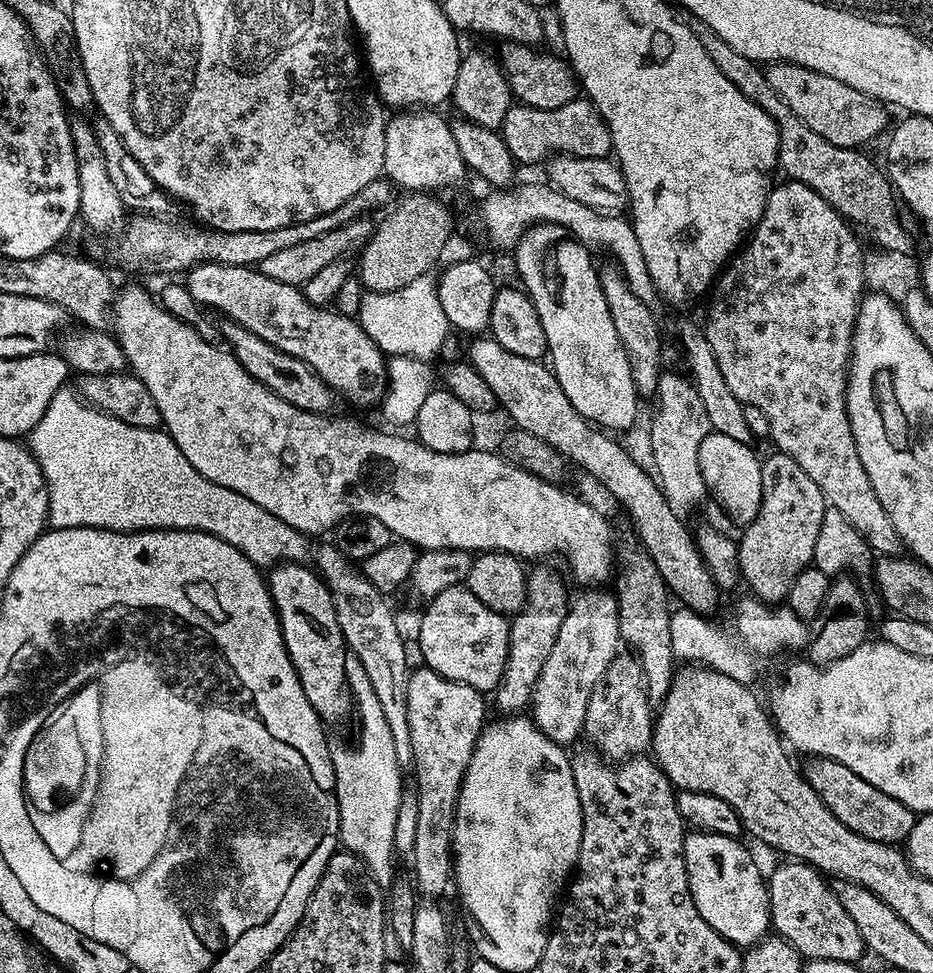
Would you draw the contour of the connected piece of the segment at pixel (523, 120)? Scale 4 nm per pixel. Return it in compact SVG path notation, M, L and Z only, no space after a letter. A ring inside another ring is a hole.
M573 102L560 108L510 107L505 114L502 137L515 163L520 166L536 164L539 160L547 161L553 154L582 158L607 157L612 147L610 134L603 127L592 128L591 122L584 120L584 116L593 115L594 109L591 103L580 103Z

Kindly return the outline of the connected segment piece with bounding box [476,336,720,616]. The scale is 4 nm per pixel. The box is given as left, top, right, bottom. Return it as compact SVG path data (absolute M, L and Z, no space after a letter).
M480 336L480 344L478 344L476 354L492 370L490 382L487 385L493 392L499 407L504 408L514 420L512 422L515 427L522 428L527 433L542 438L544 442L549 442L550 446L554 446L556 450L562 453L567 461L578 464L584 471L598 480L624 506L636 534L641 540L639 540L641 547L653 560L669 593L675 599L677 597L685 609L705 616L711 615L718 606L719 589L696 548L695 537L691 529L688 530L684 524L686 522L670 508L659 483L650 474L649 477L644 472L643 468L615 441L617 440L615 437L599 430L595 425L591 425L584 416L574 410L574 406L570 405L570 400L566 398L566 394L562 393L556 376L545 363L512 354L490 336Z

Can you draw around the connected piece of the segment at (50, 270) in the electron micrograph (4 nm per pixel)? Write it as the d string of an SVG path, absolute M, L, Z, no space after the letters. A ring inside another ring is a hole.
M53 250L37 260L29 260L32 272L32 295L30 298L42 298L54 302L69 317L77 320L77 325L88 330L104 330L109 327L110 313L114 303L112 280L92 260L83 260L80 256L67 256L61 250Z

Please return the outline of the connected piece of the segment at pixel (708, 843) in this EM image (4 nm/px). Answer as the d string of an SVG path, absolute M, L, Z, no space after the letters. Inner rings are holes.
M692 830L684 838L684 861L688 875L688 889L694 898L694 906L698 906L698 914L710 922L710 926L722 934L731 944L741 950L748 950L764 940L770 932L768 886L765 873L754 866L747 847L739 844L736 836L723 836L717 832Z

